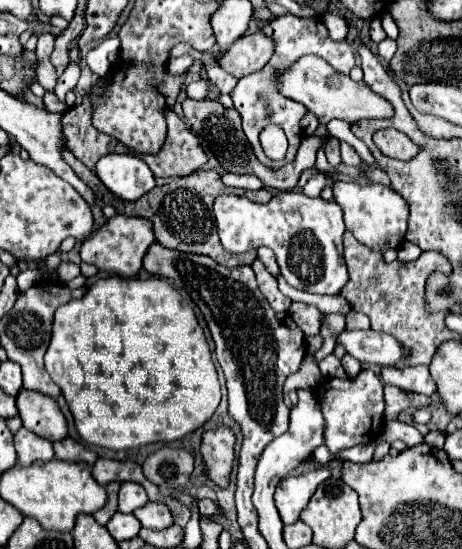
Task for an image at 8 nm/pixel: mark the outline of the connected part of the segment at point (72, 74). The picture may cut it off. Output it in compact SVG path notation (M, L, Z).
M69 62L63 75L61 75L57 80L57 84L54 90L56 96L61 98L61 100L64 100L66 94L77 86L79 77L79 65L75 62Z

